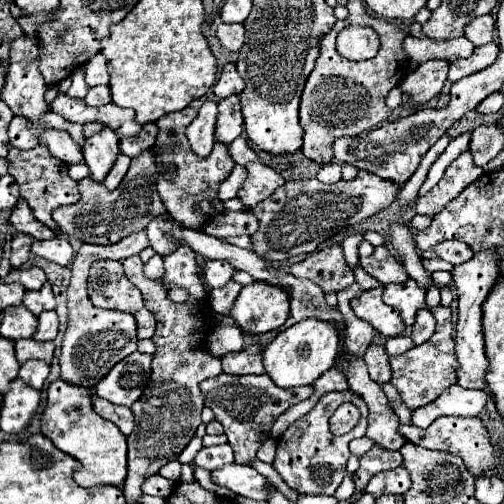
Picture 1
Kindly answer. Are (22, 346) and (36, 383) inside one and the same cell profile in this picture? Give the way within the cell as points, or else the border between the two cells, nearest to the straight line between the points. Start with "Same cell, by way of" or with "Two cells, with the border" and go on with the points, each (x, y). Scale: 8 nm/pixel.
Two cells, with the border (20, 364), (26, 363), (27, 361), (33, 359), (40, 359), (50, 364)

